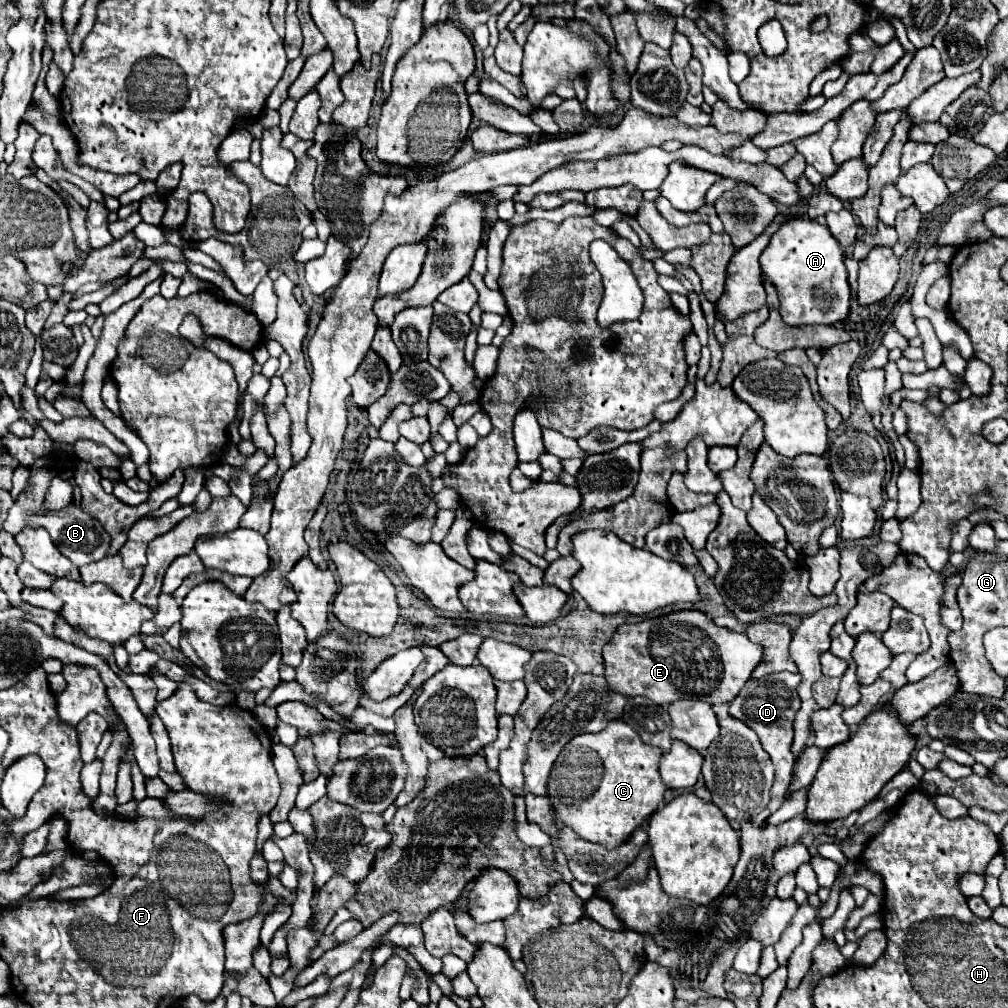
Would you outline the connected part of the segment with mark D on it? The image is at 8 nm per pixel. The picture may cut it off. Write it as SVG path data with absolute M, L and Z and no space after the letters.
M778 672L768 676L768 682L758 682L756 688L744 692L740 692L732 702L730 702L730 716L738 718L740 722L744 722L748 728L752 728L758 736L760 742L764 746L764 750L770 754L774 766L776 766L776 780L770 792L770 804L764 812L760 812L760 816L752 818L752 824L760 826L772 812L776 812L788 794L788 786L790 786L790 776L794 770L794 762L796 758L790 752L790 744L792 744L792 720L800 708L800 696L796 692L798 684L800 684L802 676L800 674L792 674L792 672Z

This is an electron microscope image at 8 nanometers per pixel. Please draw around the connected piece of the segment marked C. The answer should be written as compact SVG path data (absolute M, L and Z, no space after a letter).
M612 720L602 732L574 736L556 758L548 780L548 796L556 804L556 820L560 820L562 828L574 828L584 840L616 848L664 800L666 784L658 772L660 760L662 750L644 744L622 720Z

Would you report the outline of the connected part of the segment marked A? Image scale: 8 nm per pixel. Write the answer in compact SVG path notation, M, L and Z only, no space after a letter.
M806 216L786 220L764 248L760 266L778 290L780 314L786 324L836 324L848 316L850 286L840 244L832 238L830 230L816 220Z

